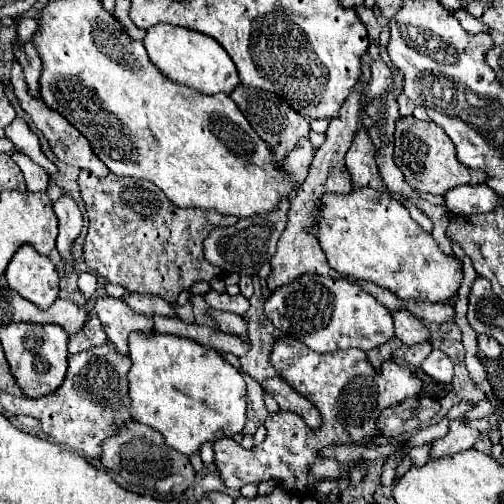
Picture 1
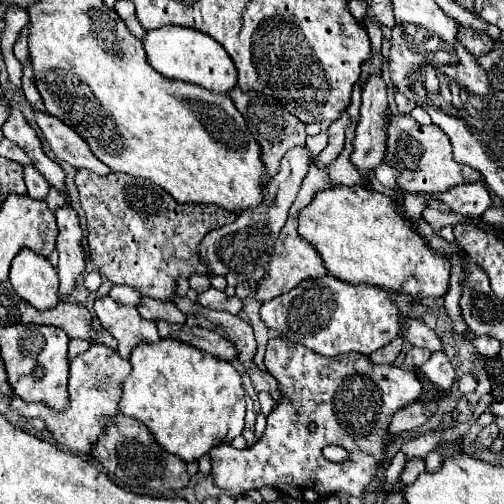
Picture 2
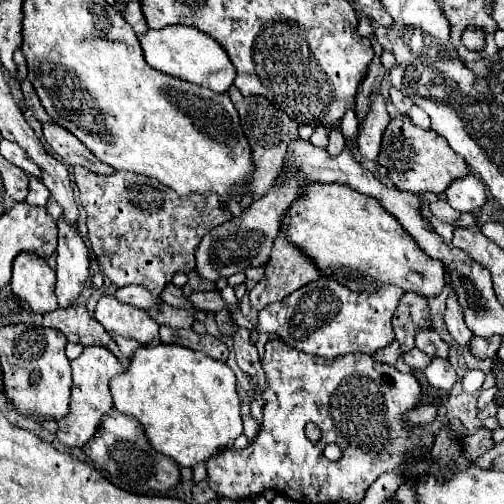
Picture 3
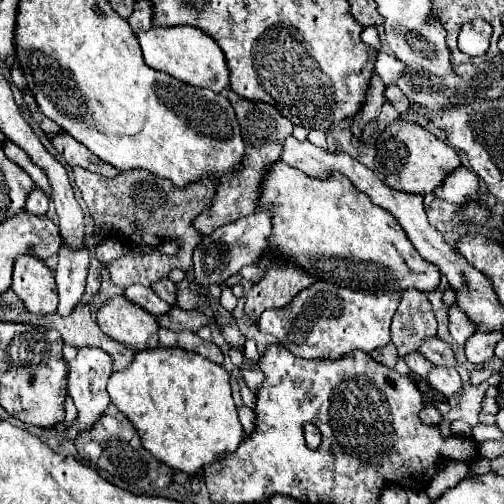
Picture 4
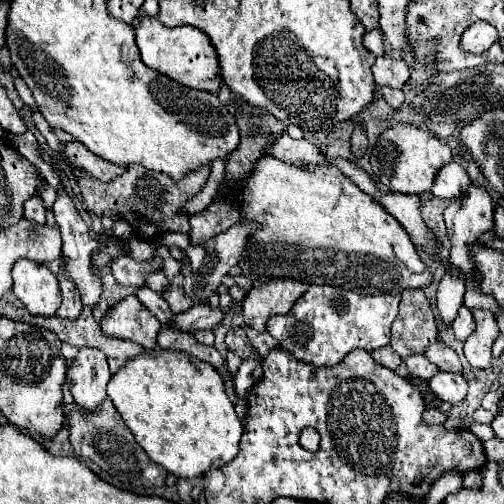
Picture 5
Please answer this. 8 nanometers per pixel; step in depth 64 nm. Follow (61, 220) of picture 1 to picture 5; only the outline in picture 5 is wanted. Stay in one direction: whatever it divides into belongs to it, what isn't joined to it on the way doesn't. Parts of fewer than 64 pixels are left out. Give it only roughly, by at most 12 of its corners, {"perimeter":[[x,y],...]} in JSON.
{"perimeter":[[62,268],[56,278],[62,290],[58,318],[76,318],[82,310],[76,286],[68,282]]}

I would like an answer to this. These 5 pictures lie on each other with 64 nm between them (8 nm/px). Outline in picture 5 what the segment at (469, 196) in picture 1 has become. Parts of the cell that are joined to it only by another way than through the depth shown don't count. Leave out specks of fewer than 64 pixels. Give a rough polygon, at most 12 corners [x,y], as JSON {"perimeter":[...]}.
{"perimeter":[[458,162],[440,168],[432,194],[456,200],[472,178]]}

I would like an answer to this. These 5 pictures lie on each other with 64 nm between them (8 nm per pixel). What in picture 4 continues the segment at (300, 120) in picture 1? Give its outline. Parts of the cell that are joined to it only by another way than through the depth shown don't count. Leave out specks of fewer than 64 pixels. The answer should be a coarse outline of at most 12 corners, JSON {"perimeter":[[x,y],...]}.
{"perimeter":[[228,90],[246,154],[220,180],[202,236],[248,216],[294,124],[266,102]]}

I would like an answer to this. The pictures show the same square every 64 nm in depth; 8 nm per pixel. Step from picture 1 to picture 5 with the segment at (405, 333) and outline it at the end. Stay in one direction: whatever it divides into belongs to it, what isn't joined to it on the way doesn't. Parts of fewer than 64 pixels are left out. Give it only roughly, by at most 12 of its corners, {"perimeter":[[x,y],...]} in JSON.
{"perimeter":[[440,340],[424,356],[444,372],[462,372],[458,354]]}

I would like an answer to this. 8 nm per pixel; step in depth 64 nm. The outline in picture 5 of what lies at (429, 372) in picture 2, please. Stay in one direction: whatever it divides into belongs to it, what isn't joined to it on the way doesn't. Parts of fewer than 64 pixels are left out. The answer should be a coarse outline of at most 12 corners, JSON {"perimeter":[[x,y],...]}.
{"perimeter":[[438,372],[430,388],[440,400],[456,404],[466,396],[462,374]]}

